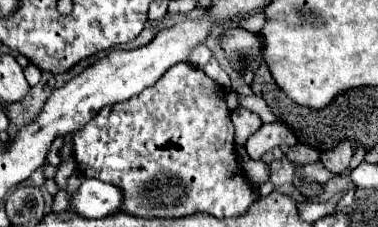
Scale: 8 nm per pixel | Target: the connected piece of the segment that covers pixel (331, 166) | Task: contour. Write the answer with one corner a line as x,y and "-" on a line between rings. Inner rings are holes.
343,139
333,149
321,153
321,163
333,173
343,173
349,167
351,157
353,157
353,147
347,139

